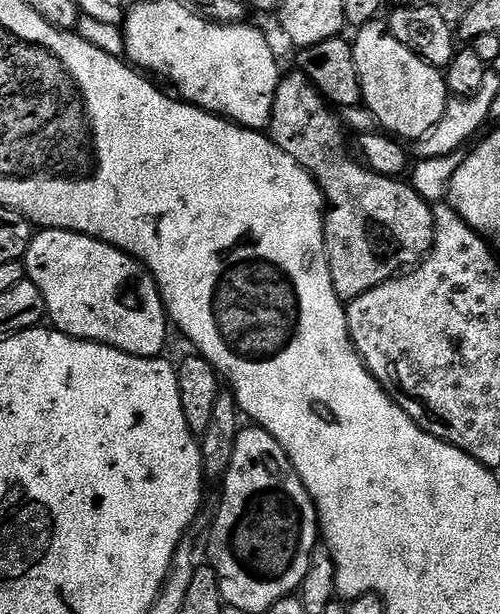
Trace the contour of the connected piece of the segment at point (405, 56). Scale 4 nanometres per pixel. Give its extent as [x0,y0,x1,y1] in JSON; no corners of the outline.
[352,20,451,140]

